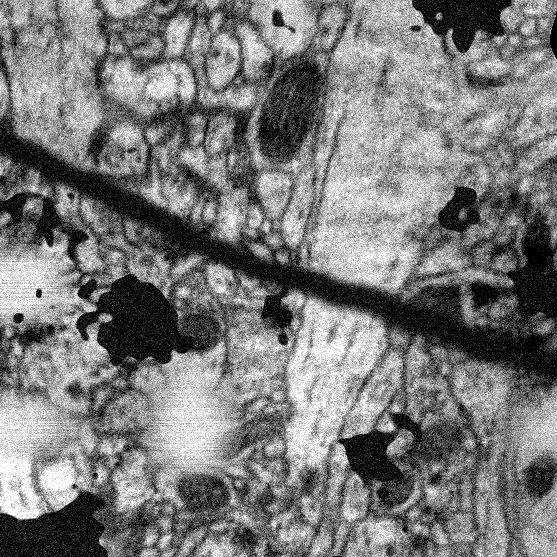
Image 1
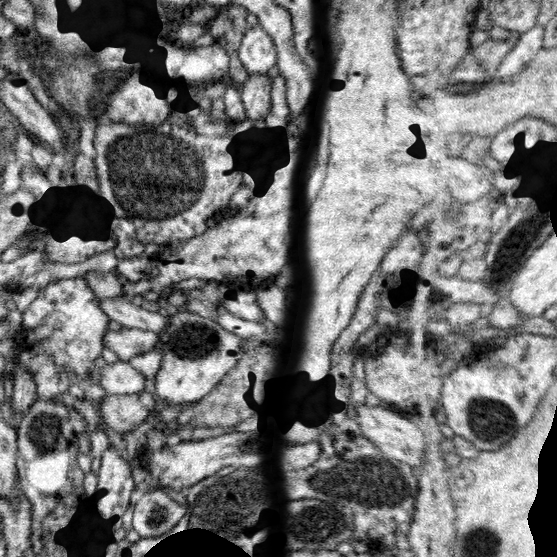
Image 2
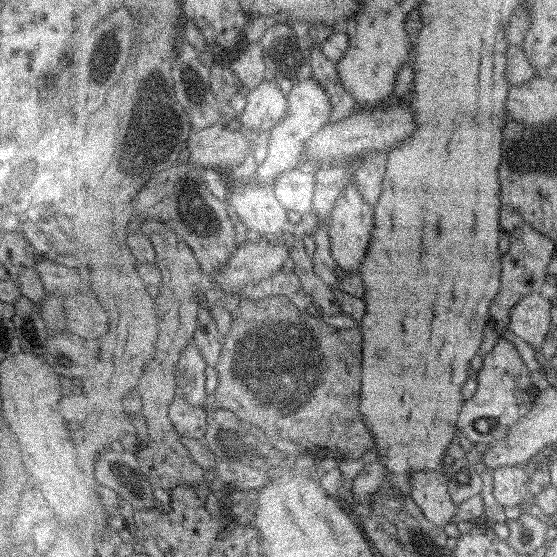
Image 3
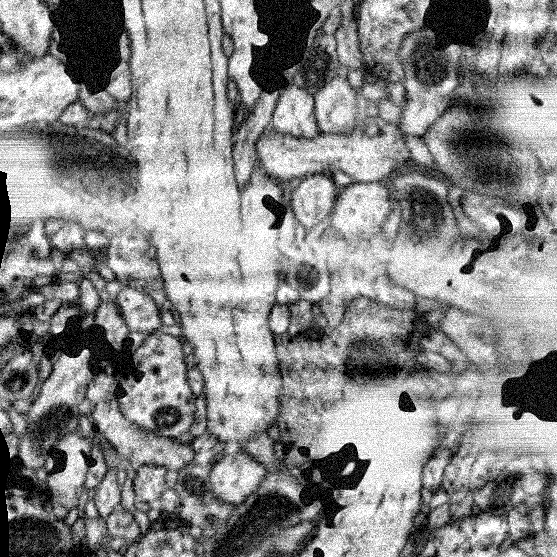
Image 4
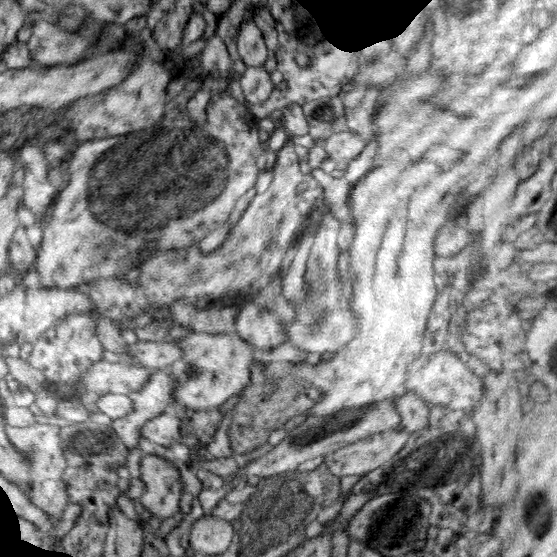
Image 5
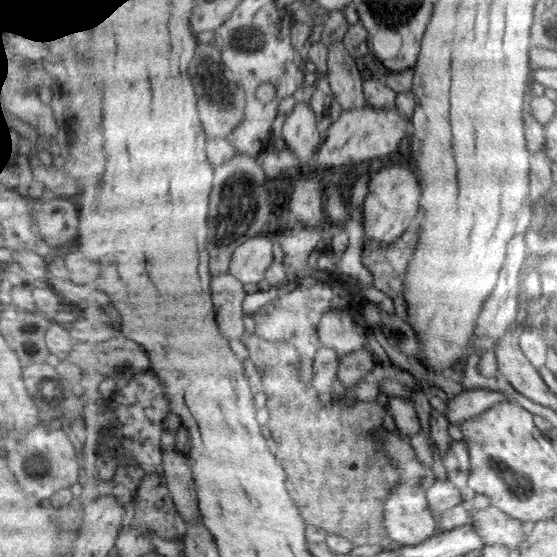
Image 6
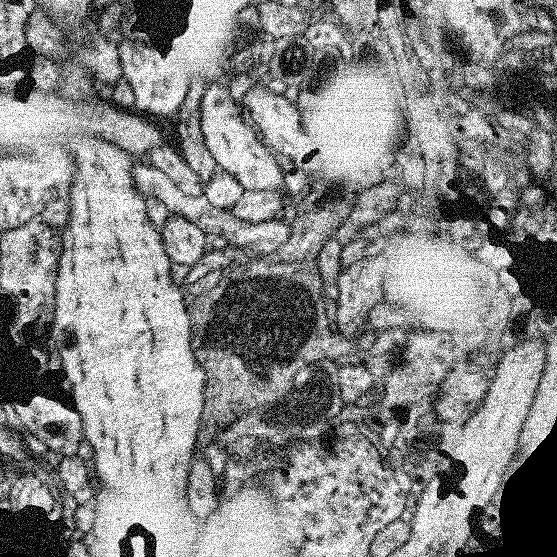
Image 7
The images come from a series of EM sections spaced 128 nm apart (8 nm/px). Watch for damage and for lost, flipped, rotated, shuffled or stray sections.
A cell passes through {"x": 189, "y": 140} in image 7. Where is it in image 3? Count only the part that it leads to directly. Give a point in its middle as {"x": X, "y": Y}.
{"x": 322, "y": 70}

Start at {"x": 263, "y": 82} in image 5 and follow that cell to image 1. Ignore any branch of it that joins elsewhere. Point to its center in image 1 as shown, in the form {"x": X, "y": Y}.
{"x": 220, "y": 133}

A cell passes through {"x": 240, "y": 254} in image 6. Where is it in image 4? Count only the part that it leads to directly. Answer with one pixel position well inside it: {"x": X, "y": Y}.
{"x": 361, "y": 206}

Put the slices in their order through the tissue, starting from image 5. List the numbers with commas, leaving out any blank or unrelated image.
5, 2, 1, 6, 4, 3, 7

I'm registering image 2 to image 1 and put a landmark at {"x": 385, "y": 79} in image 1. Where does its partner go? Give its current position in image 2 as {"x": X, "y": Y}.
{"x": 361, "y": 104}

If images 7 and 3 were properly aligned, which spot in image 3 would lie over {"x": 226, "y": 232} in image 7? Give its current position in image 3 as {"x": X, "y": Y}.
{"x": 303, "y": 247}

